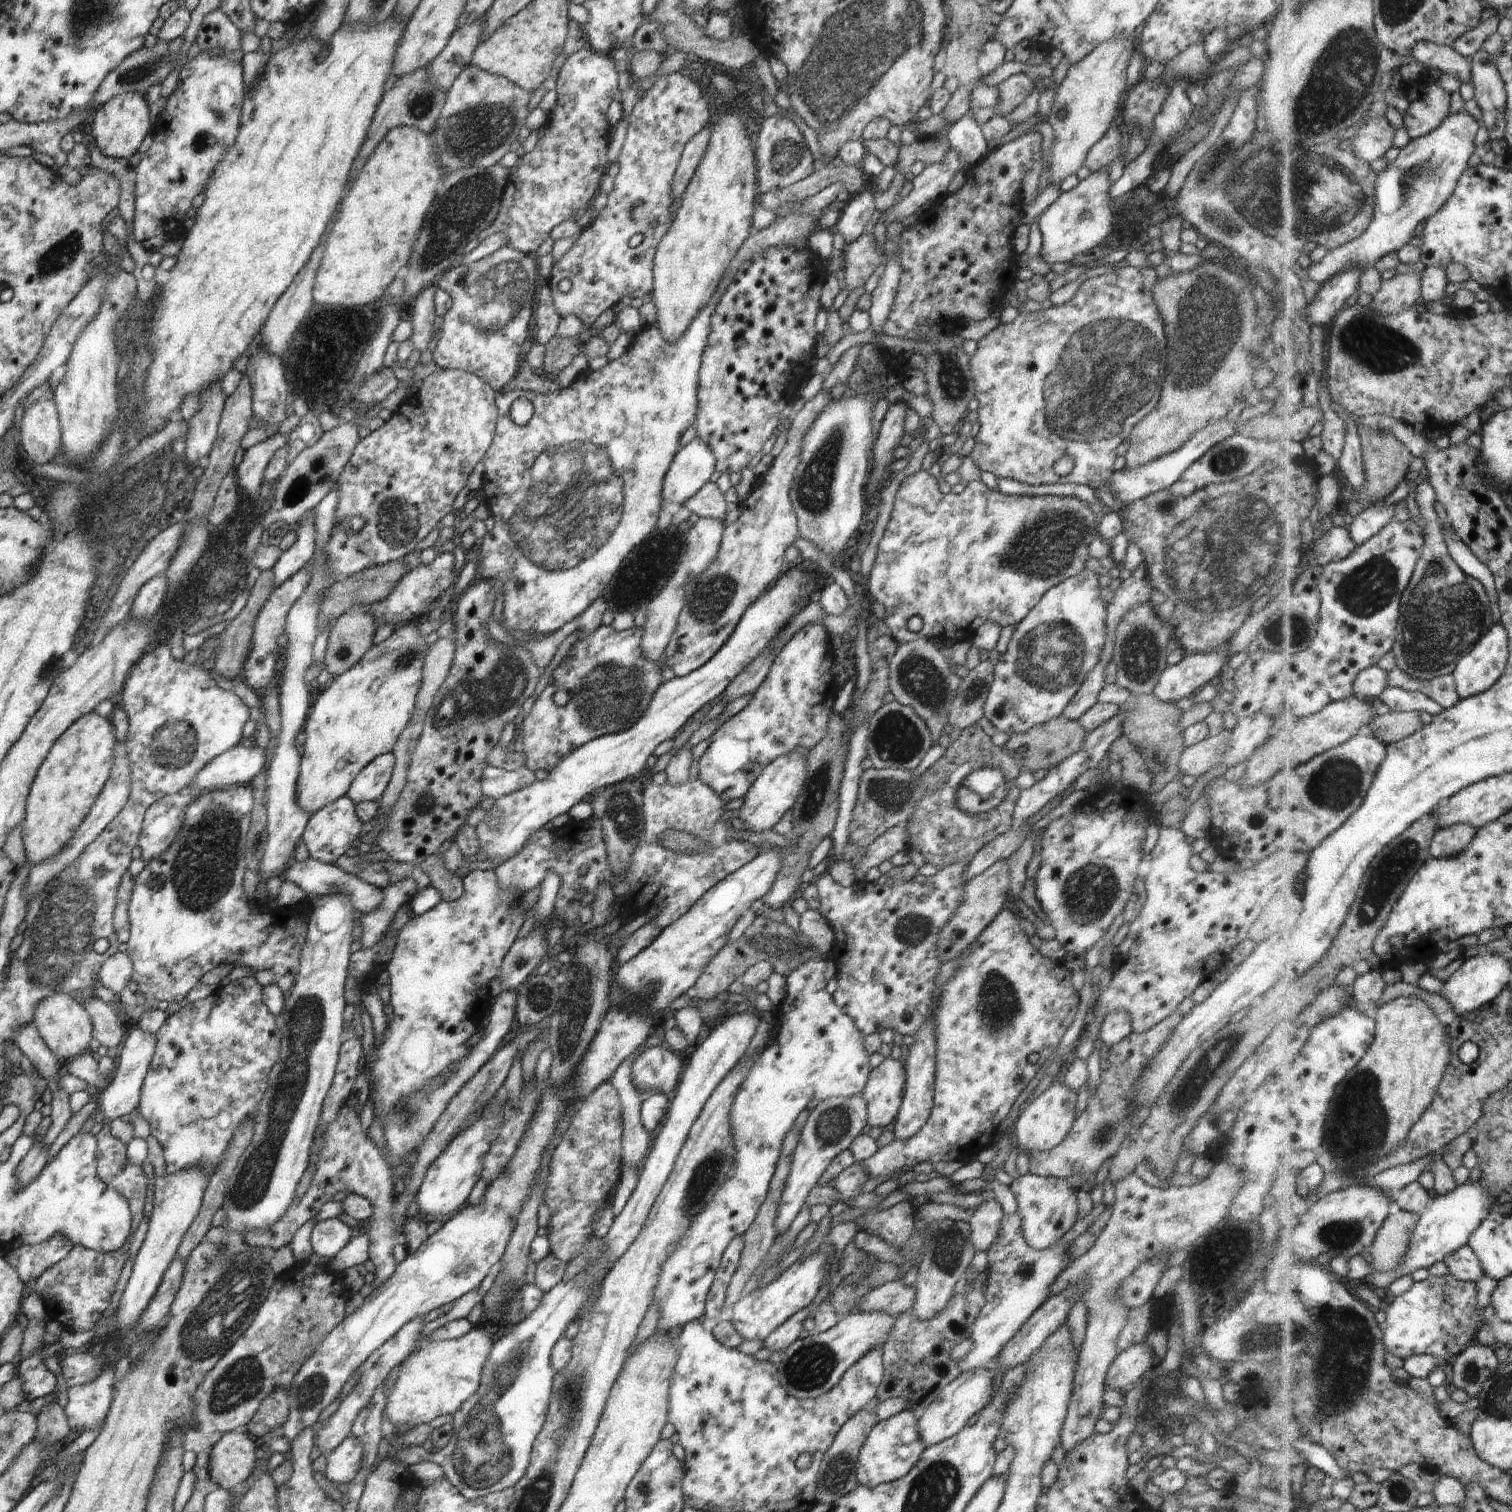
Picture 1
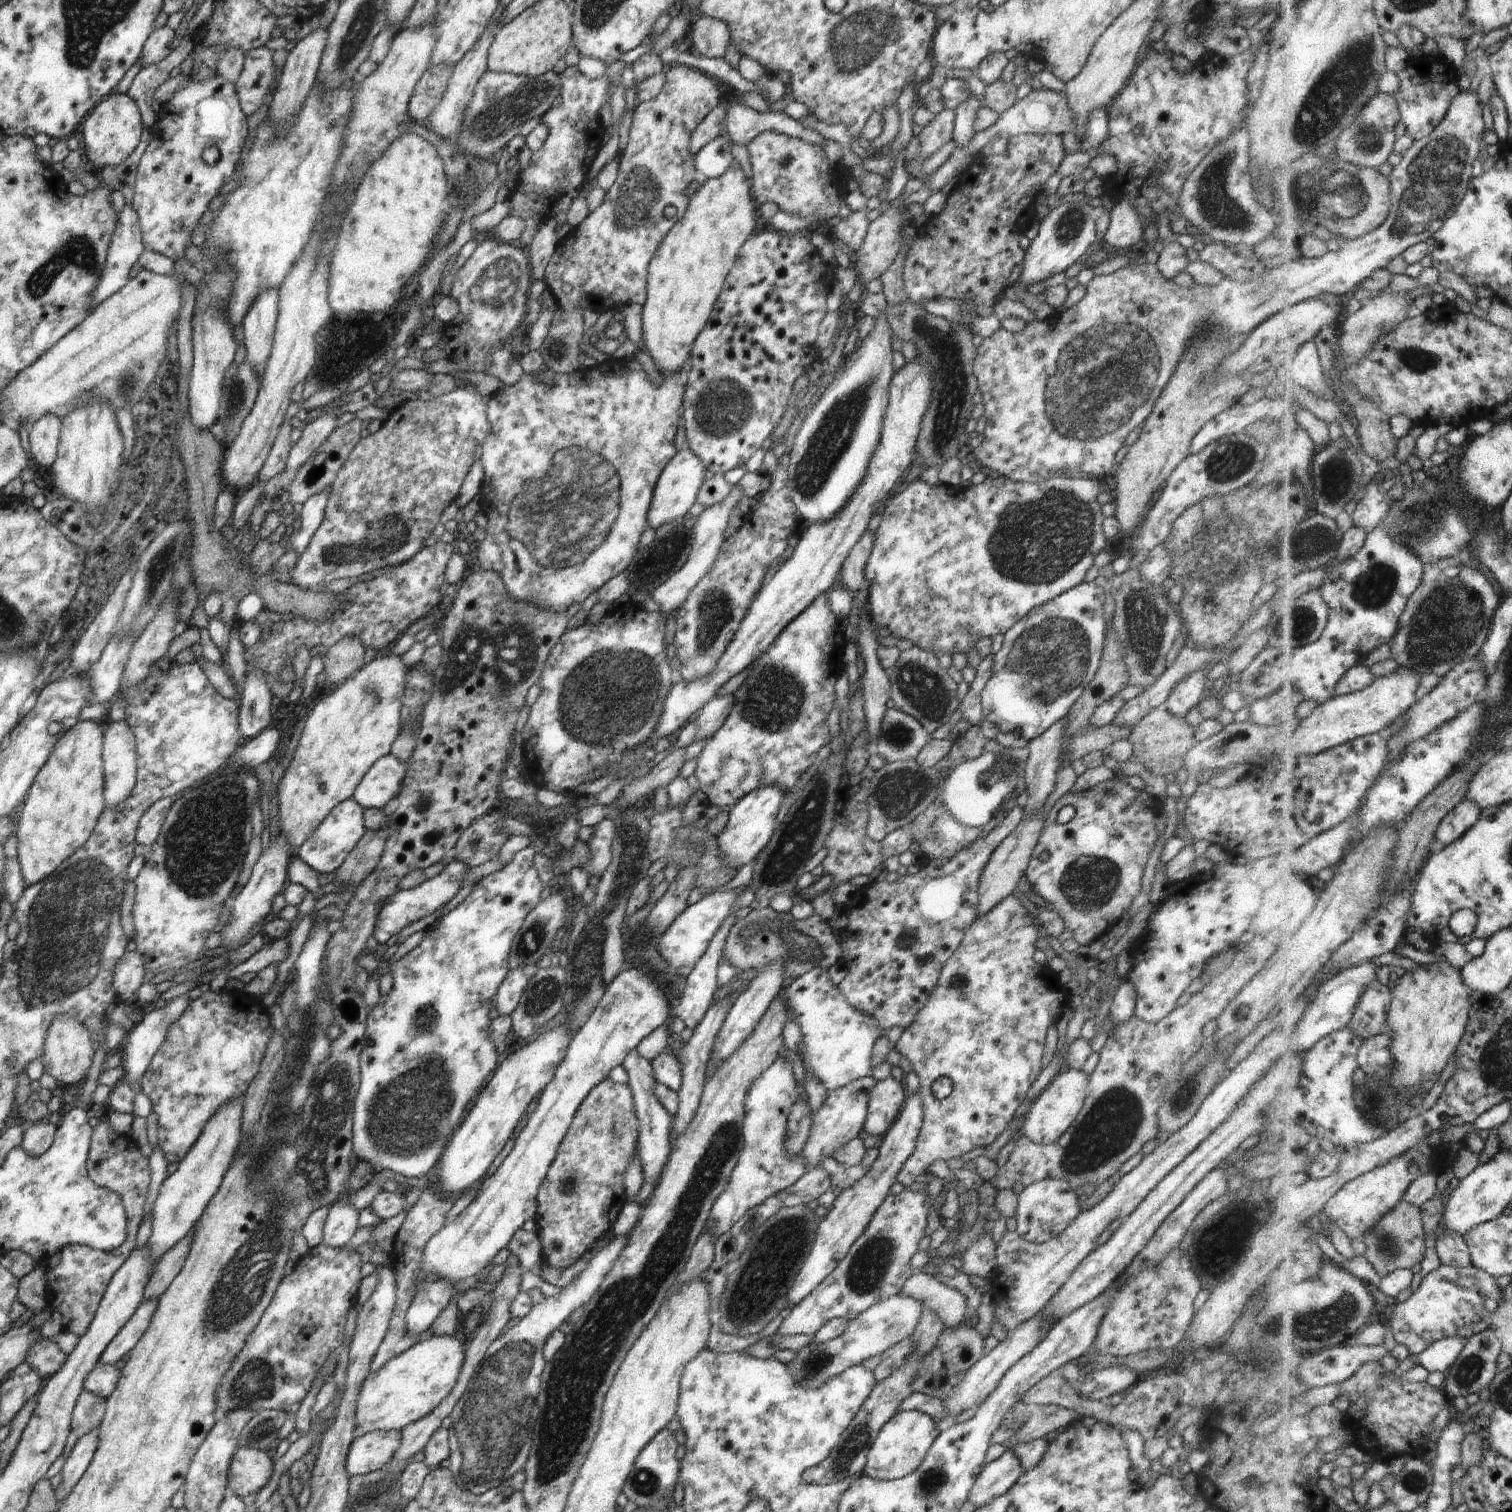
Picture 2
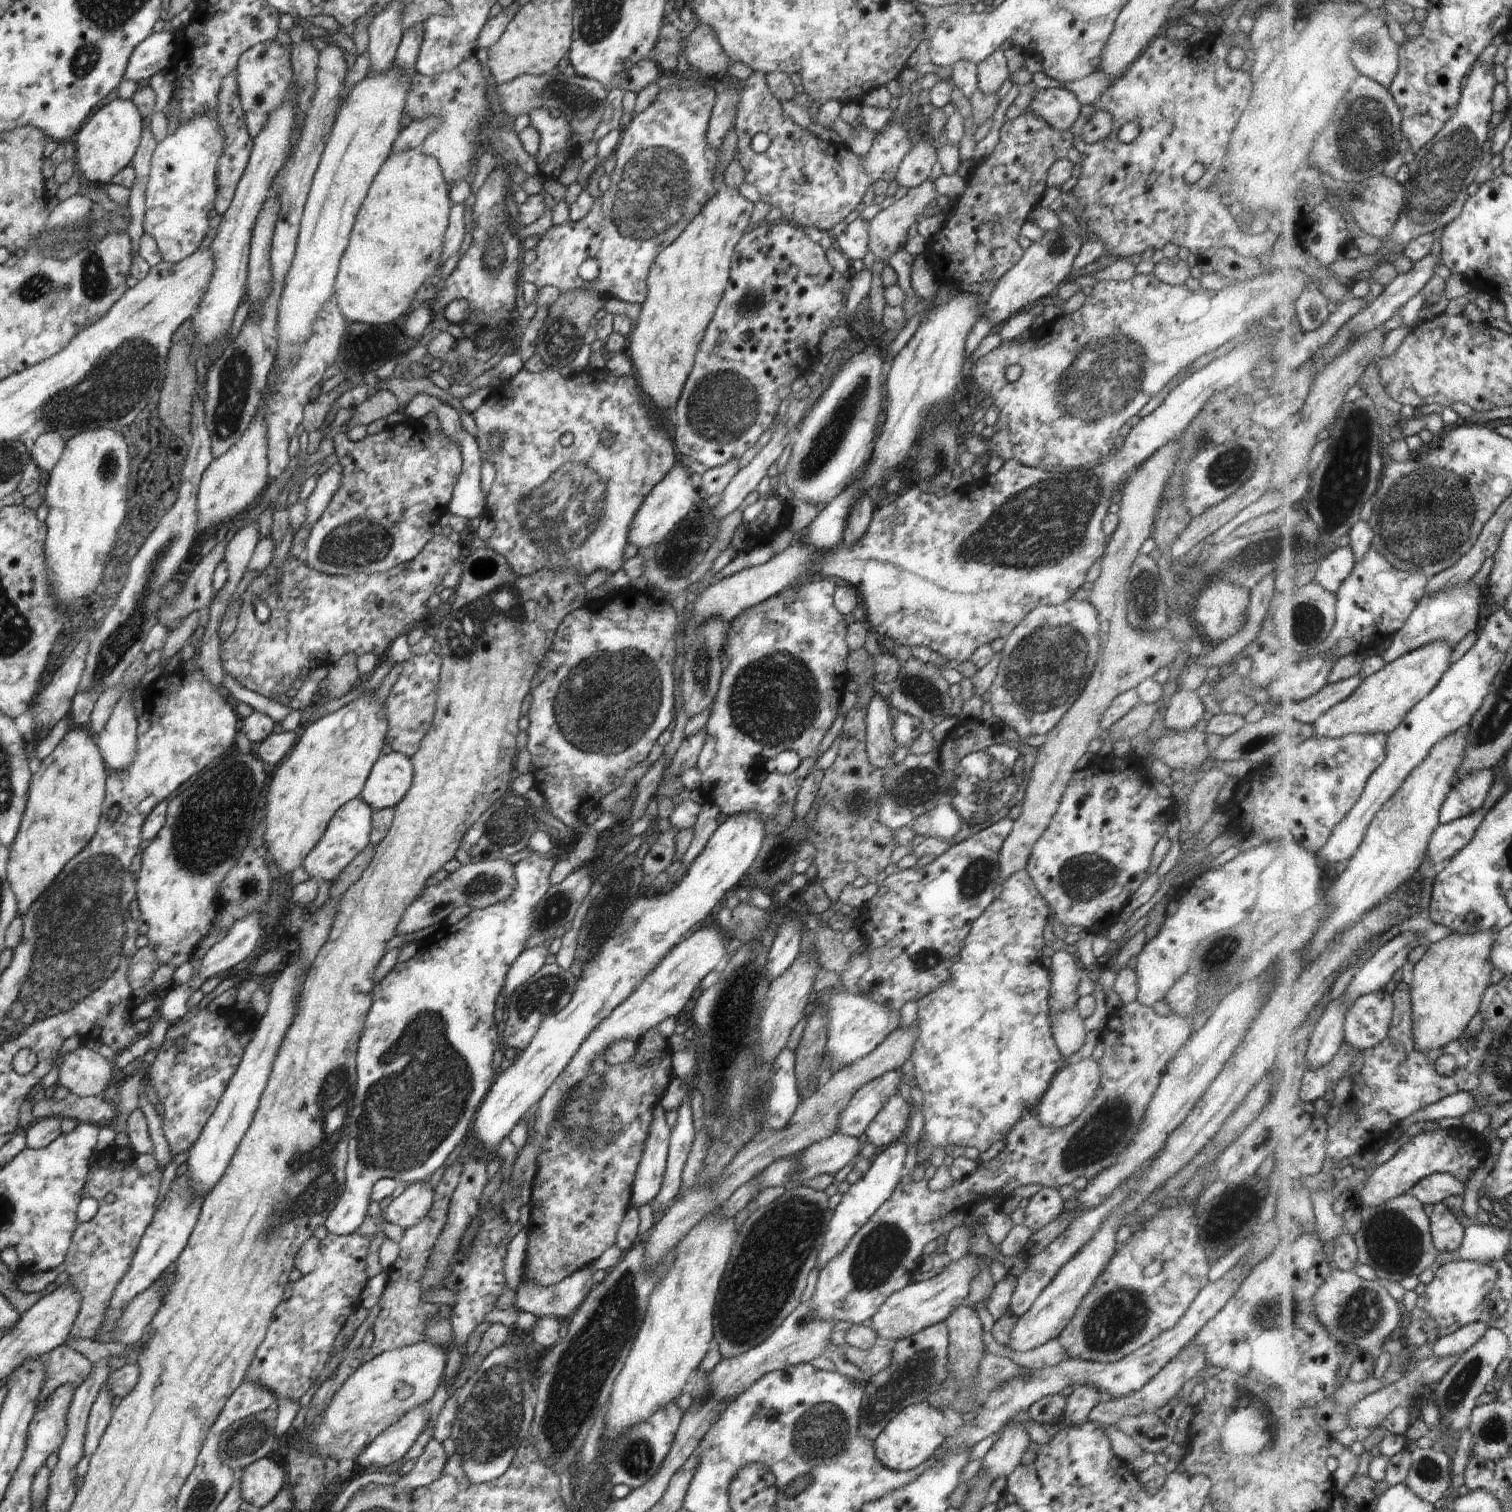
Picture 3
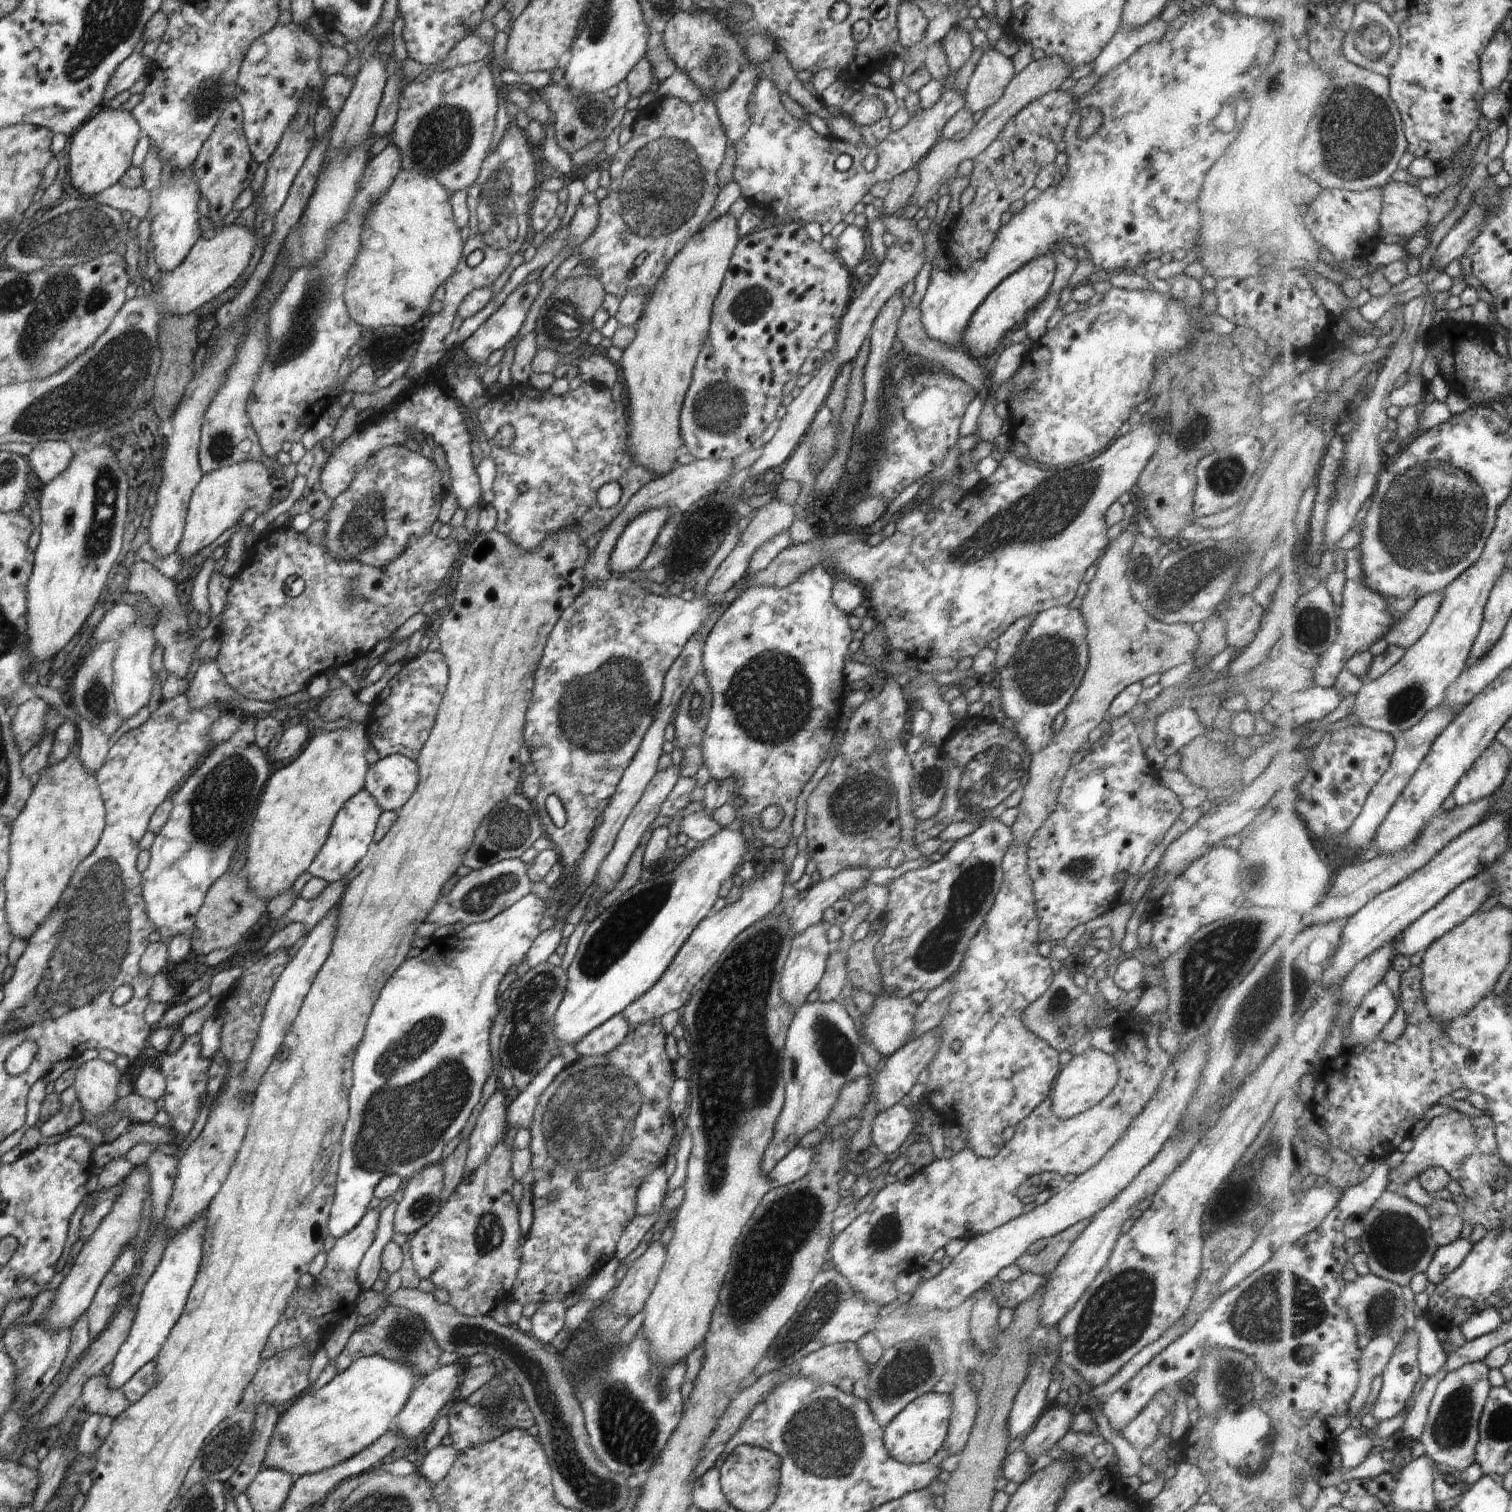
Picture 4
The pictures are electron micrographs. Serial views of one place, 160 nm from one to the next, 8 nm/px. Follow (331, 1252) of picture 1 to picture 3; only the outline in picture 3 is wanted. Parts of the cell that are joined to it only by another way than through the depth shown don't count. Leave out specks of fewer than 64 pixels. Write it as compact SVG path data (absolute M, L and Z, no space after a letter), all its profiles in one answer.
M534 853L514 865L516 880L518 886L514 894L508 900L501 903L493 904L485 909L471 911L464 919L456 923L452 928L443 925L438 930L438 938L430 936L423 939L421 945L417 948L417 952L408 961L396 963L394 968L382 977L375 984L373 990L373 1003L370 1007L365 1025L357 1046L357 1067L356 1067L356 1090L353 1094L352 1108L349 1110L348 1130L345 1132L349 1135L350 1140L347 1142L347 1165L345 1166L345 1183L344 1190L341 1192L340 1198L336 1206L329 1212L325 1226L329 1233L336 1236L344 1236L356 1232L364 1218L366 1218L366 1210L371 1202L371 1190L373 1184L380 1179L398 1179L403 1186L414 1184L427 1180L433 1172L436 1172L440 1166L446 1162L446 1158L456 1154L460 1147L459 1142L466 1136L466 1132L470 1130L470 1122L475 1118L475 1114L479 1106L482 1104L484 1097L488 1094L493 1080L492 1056L497 1048L503 1048L502 1037L498 1036L497 1022L494 1021L494 1006L498 999L498 995L503 992L505 986L505 978L508 971L514 964L514 961L527 949L527 942L532 936L532 915L533 910L538 901L548 892L551 887L549 876L555 867L552 859L552 853Z

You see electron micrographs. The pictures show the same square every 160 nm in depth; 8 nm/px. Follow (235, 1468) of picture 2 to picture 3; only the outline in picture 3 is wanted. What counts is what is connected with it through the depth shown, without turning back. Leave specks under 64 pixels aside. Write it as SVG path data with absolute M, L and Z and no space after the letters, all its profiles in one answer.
M270 1456L249 1464L239 1474L243 1500L257 1509L270 1504L278 1492L286 1487L286 1476L282 1467Z

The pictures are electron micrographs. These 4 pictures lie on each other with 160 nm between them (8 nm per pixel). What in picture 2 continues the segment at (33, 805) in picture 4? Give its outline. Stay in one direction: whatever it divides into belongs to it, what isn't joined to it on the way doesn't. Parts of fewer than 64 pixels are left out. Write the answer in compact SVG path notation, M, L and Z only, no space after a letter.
M84 720L66 730L56 742L48 761L38 772L34 784L30 786L24 804L19 811L16 826L18 861L22 876L26 880L24 886L33 886L48 878L66 858L70 858L92 836L92 832L105 810L103 798L104 760L102 757L105 729L105 724Z

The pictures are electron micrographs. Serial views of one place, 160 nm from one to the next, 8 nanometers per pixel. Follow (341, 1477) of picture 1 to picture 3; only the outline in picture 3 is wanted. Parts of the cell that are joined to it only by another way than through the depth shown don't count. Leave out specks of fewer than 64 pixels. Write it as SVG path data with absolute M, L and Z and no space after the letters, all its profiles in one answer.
M430 1402L420 1403L404 1414L395 1425L381 1432L356 1458L364 1468L383 1470L404 1456L427 1426Z

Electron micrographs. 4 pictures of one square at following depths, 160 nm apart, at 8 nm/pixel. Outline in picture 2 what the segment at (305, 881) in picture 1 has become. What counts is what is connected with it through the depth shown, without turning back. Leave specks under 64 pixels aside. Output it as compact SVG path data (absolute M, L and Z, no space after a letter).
M454 859L435 878L422 882L416 888L399 890L396 894L392 894L390 898L386 898L382 908L380 908L380 912L378 912L372 936L379 944L384 944L393 936L396 936L402 928L406 928L408 924L412 924L412 922L420 920L424 916L436 912L441 906L444 906L447 902L449 903L458 894L458 890L462 888L464 878L468 876L468 868L461 861Z

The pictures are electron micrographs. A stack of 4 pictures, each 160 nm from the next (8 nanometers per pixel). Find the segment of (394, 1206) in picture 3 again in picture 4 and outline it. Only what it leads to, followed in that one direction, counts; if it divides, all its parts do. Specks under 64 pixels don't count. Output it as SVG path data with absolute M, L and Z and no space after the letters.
M440 1162L425 1166L408 1179L408 1185L398 1196L393 1230L404 1236L413 1235L426 1226L444 1206L445 1172Z

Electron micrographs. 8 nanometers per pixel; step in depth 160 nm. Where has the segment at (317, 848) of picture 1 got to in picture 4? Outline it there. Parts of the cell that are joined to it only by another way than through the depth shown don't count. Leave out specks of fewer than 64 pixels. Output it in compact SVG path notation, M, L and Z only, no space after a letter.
M362 789L349 798L334 817L328 838L314 857L308 874L321 878L327 883L342 880L356 866L356 863L364 858L369 844L374 841L374 833L381 812L374 797L366 789Z

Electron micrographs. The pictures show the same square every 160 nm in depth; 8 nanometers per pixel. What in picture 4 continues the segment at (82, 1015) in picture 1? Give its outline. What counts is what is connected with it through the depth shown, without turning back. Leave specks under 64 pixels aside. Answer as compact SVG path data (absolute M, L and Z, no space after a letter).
M96 1057L82 1063L76 1070L73 1087L76 1089L81 1108L88 1115L103 1115L119 1100L116 1088L120 1071L114 1065Z

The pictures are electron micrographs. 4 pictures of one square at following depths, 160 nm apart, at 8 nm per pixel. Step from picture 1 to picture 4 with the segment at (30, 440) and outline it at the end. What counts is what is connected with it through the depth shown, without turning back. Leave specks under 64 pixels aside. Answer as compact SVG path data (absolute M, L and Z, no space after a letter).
M54 440L39 442L26 457L30 469L36 473L38 480L47 485L66 470L74 453L65 441Z

